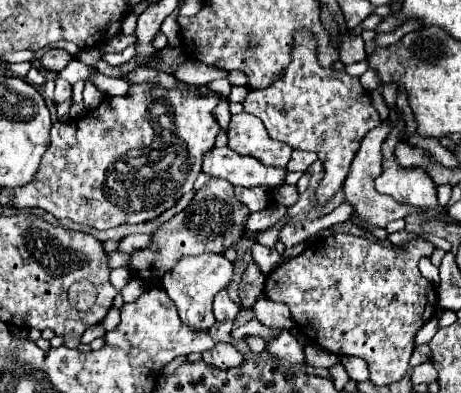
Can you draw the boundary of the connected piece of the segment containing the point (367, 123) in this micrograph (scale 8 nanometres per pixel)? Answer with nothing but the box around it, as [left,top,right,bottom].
[243,32,381,206]

